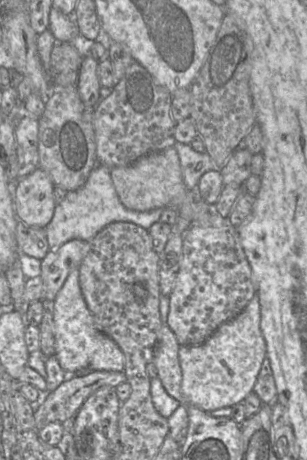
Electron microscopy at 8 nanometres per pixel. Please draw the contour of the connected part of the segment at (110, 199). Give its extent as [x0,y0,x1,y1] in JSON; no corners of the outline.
[44,162,163,250]

